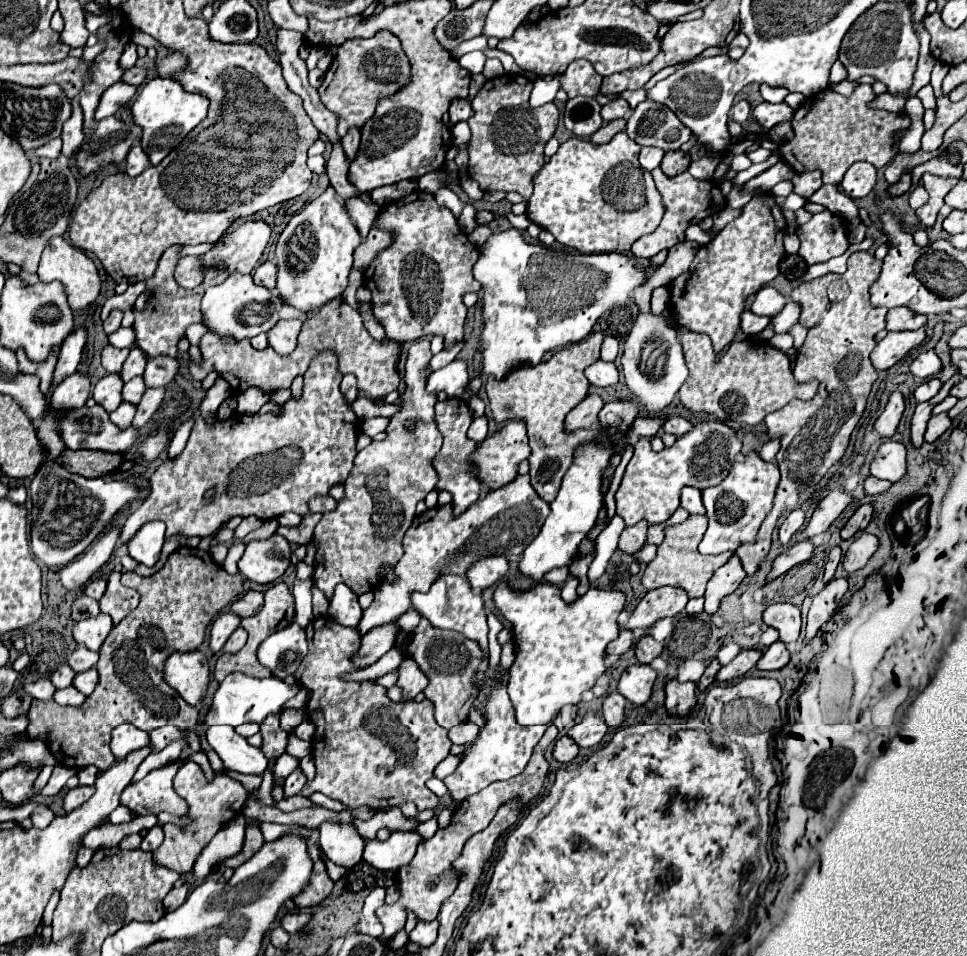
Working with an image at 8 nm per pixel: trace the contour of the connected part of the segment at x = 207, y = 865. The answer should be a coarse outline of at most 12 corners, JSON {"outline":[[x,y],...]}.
{"outline":[[242,814],[224,824],[198,856],[194,876],[206,878],[218,860],[238,854]]}

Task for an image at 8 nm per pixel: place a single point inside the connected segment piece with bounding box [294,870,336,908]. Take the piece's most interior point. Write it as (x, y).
(322, 885)

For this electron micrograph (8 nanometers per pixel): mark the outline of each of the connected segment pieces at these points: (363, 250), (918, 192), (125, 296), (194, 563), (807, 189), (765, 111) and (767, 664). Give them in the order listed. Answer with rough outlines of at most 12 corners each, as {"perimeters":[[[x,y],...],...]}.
{"perimeters":[[[370,228],[354,252],[354,268],[364,272],[394,236],[382,228]],[[922,186],[912,190],[908,202],[916,210],[928,200],[928,192]],[[145,282],[130,284],[123,294],[110,297],[102,307],[101,320],[115,309],[132,310],[145,292]],[[174,550],[102,644],[80,708],[32,700],[30,738],[72,770],[114,762],[110,734],[188,728],[164,682],[242,592],[210,552]],[[822,172],[794,174],[794,192],[810,198],[822,186]],[[762,102],[752,110],[754,122],[770,130],[790,122],[794,110],[782,104]],[[782,642],[766,648],[758,670],[780,670],[790,662]]]}

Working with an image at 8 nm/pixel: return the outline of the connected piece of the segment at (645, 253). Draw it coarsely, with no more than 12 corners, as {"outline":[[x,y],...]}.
{"outline":[[652,172],[664,218],[632,244],[650,260],[684,242],[688,226],[720,212],[726,198],[710,180],[688,172]]}

